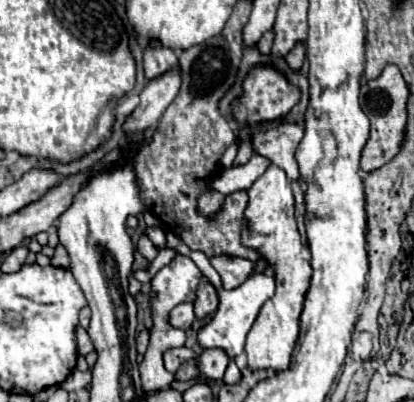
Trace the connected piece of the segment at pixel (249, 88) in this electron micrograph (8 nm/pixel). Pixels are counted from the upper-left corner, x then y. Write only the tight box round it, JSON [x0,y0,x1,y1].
[233,67,299,125]

